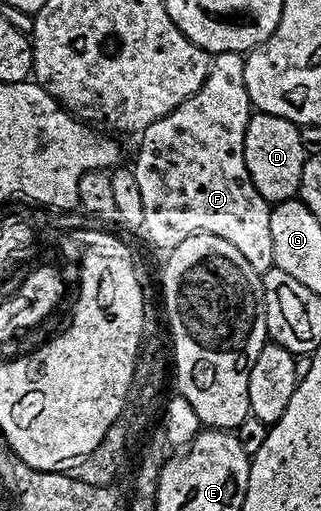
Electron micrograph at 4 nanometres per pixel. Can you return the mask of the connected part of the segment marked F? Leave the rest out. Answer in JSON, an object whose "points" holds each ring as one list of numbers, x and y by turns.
{"points":[[217,53,211,58,208,66,208,74,202,83,202,87,190,98,183,101,174,111,167,113,162,119,150,123,146,127,142,136,139,138,140,150,136,153,136,165,134,172,138,179,138,192,142,194,142,211,144,212,143,236,148,236,148,241,156,249,170,251,182,243,182,239,190,239,194,235,218,235,218,239,226,239,226,243,231,243,235,249,254,267,258,274,269,273,274,267,274,243,270,239,270,215,272,214,272,205,261,193,254,187,250,179,250,171,246,167,244,158,244,140,246,139,246,127,248,120,252,118,254,106,250,95,246,91,246,75,244,74,244,57,239,53]]}

